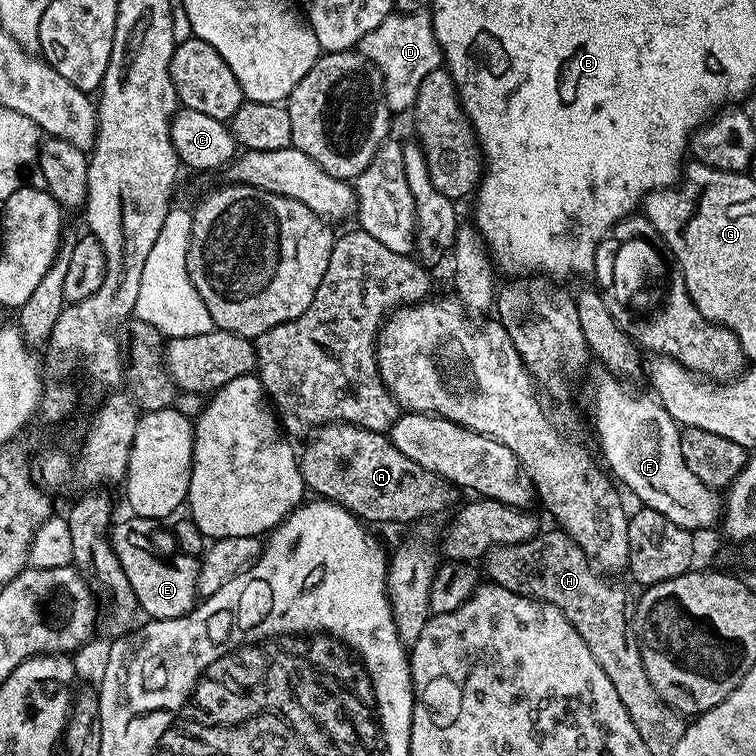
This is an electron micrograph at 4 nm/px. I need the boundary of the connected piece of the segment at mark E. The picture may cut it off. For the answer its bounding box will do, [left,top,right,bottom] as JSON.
[110,515,200,620]

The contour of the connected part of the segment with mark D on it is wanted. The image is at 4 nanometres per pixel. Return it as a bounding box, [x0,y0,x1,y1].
[358,12,442,114]

